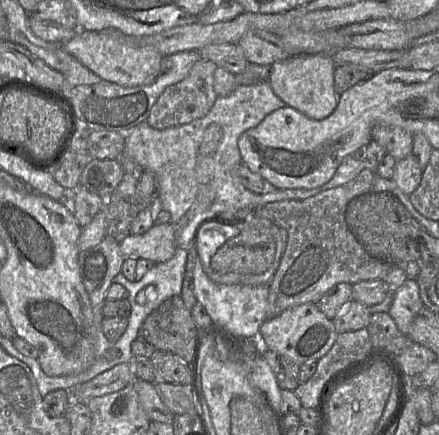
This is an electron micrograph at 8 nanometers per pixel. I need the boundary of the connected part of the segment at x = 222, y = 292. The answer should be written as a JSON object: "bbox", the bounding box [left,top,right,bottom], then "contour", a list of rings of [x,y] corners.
{"bbox":[193,257,269,339],"contour":[[[199,257],[195,259],[193,284],[196,300],[206,309],[217,334],[225,338],[240,335],[258,339],[260,327],[266,321],[269,285],[216,284],[204,272]]]}

